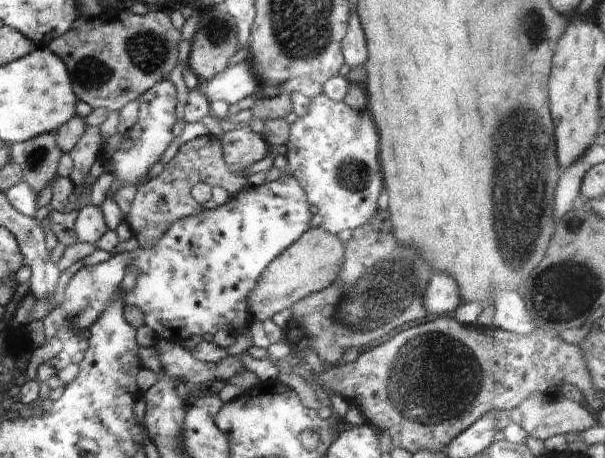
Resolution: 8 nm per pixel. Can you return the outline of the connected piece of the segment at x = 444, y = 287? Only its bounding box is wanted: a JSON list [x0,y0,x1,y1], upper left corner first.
[425,273,461,315]

